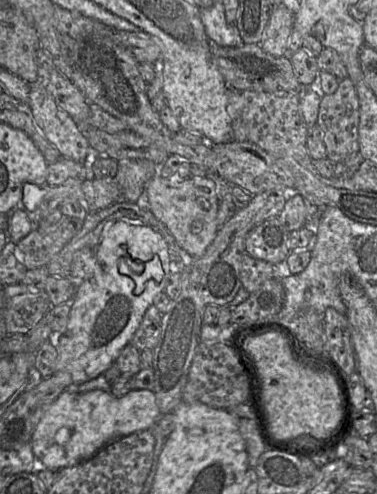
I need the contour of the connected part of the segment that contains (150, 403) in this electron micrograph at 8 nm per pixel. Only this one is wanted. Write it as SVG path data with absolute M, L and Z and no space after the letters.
M98 389L84 393L64 391L45 409L30 444L39 466L58 471L91 459L118 438L152 429L160 416L155 394L151 390L131 389L118 398Z

